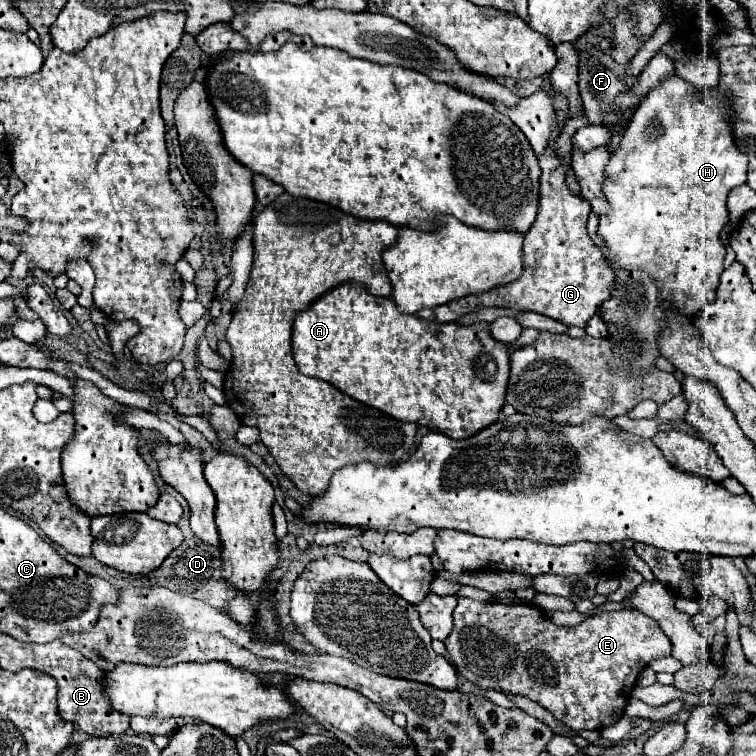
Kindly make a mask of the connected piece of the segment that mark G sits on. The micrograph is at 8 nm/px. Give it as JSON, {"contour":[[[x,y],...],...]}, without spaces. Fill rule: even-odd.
{"contour":[[[558,135],[550,139],[550,147],[546,147],[546,155],[540,159],[540,211],[532,225],[532,229],[524,235],[522,275],[506,287],[496,287],[484,295],[470,295],[464,299],[450,301],[436,309],[422,309],[418,315],[428,321],[438,323],[454,323],[462,315],[478,311],[482,307],[508,307],[518,313],[516,321],[528,329],[550,331],[550,333],[566,333],[566,325],[586,327],[590,317],[598,311],[598,307],[610,299],[610,289],[614,283],[614,271],[606,267],[602,261],[600,249],[592,243],[586,231],[590,203],[584,197],[572,193],[566,185],[568,163],[554,155]],[[534,311],[534,313],[530,313]],[[556,319],[556,321],[554,321]],[[562,321],[562,323],[560,323]]]}

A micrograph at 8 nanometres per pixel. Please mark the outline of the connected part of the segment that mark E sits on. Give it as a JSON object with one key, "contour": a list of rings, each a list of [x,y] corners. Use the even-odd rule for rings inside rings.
{"contour":[[[458,597],[458,605],[454,609],[454,629],[446,637],[444,645],[456,671],[482,691],[492,689],[500,693],[524,695],[540,703],[558,721],[574,731],[604,729],[616,723],[624,715],[624,707],[640,671],[650,665],[650,661],[672,653],[670,639],[660,625],[636,609],[598,613],[578,627],[558,627],[538,607],[504,605],[498,601],[482,603],[468,597]]]}

